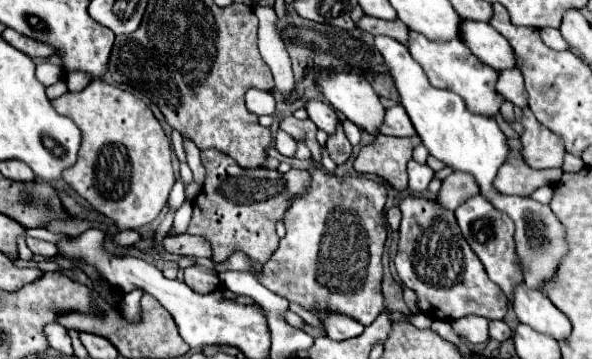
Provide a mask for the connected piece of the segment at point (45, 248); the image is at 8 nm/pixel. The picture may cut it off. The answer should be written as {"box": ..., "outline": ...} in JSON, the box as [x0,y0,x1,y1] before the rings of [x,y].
{"box":[27,237,59,257],"outline":[[[27,237],[27,247],[31,249],[31,253],[43,255],[43,257],[53,257],[53,255],[59,253],[59,249],[57,249],[53,243],[39,241],[39,239],[31,239],[31,237]]]}

